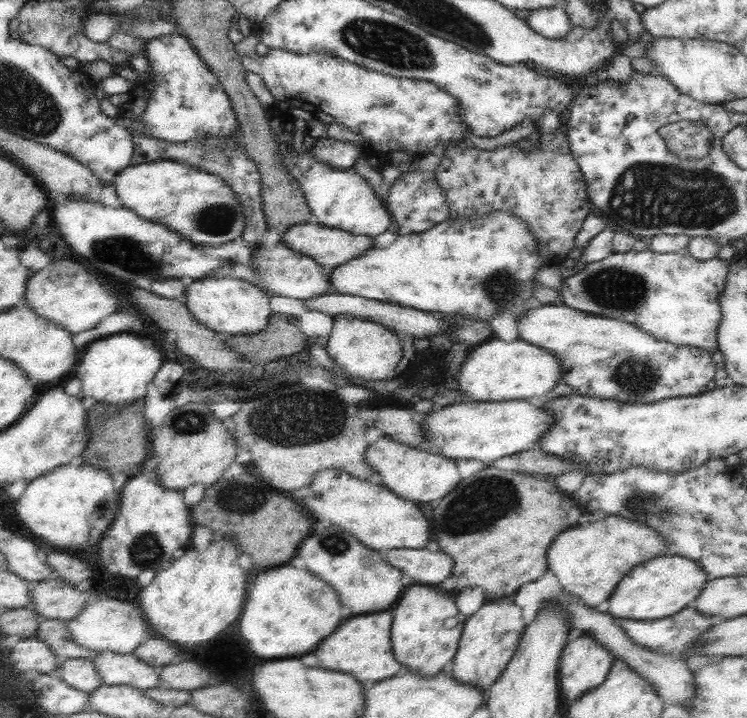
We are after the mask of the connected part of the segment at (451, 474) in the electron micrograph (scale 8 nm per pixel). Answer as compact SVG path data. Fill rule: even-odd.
M381 436L373 446L365 450L365 462L373 468L373 472L381 478L381 486L391 490L403 500L409 502L429 502L445 496L459 484L459 474L455 462L421 448L411 448L407 444L399 444L389 436Z

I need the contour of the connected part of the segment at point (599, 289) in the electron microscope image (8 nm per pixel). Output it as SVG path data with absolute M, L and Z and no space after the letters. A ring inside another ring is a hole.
M633 248L623 254L611 254L603 260L585 264L579 272L565 278L561 282L559 298L563 306L575 308L579 312L587 312L601 318L613 318L623 320L629 324L635 324L643 332L651 334L657 340L665 340L669 344L677 346L689 346L705 350L713 356L717 352L717 326L721 322L721 306L719 306L719 294L725 286L729 272L729 262L711 258L711 260L695 260L687 252L669 252L669 254L655 254L651 250L635 252Z

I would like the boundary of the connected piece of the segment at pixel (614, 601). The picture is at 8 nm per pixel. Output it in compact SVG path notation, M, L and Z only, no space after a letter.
M673 554L657 556L655 560L647 560L635 566L633 570L629 570L627 576L619 580L619 584L609 596L607 614L611 614L613 618L623 618L623 620L667 618L679 610L689 608L705 584L707 584L707 578L697 562L687 560L683 556L673 556Z

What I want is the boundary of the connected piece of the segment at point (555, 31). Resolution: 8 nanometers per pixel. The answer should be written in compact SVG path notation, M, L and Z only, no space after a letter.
M563 6L541 8L537 12L529 12L525 22L533 32L537 32L539 36L545 36L549 40L563 40L573 28Z

